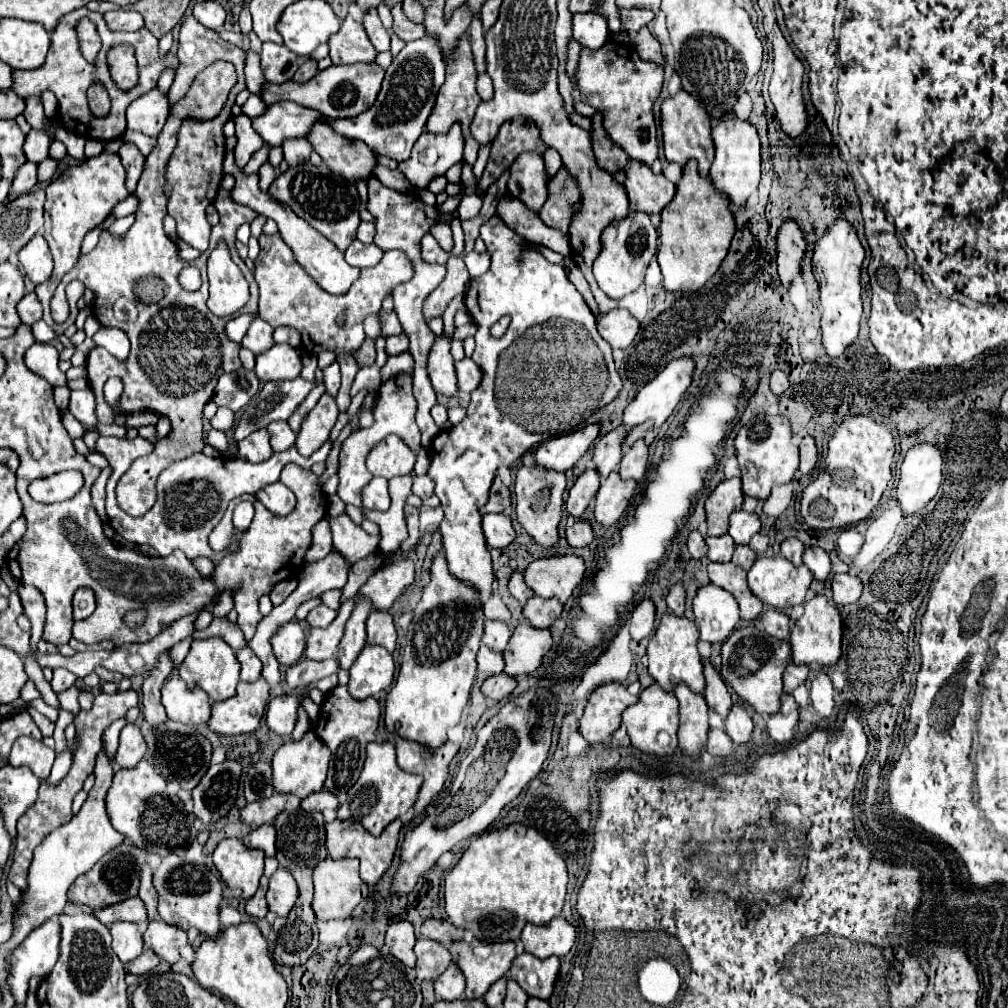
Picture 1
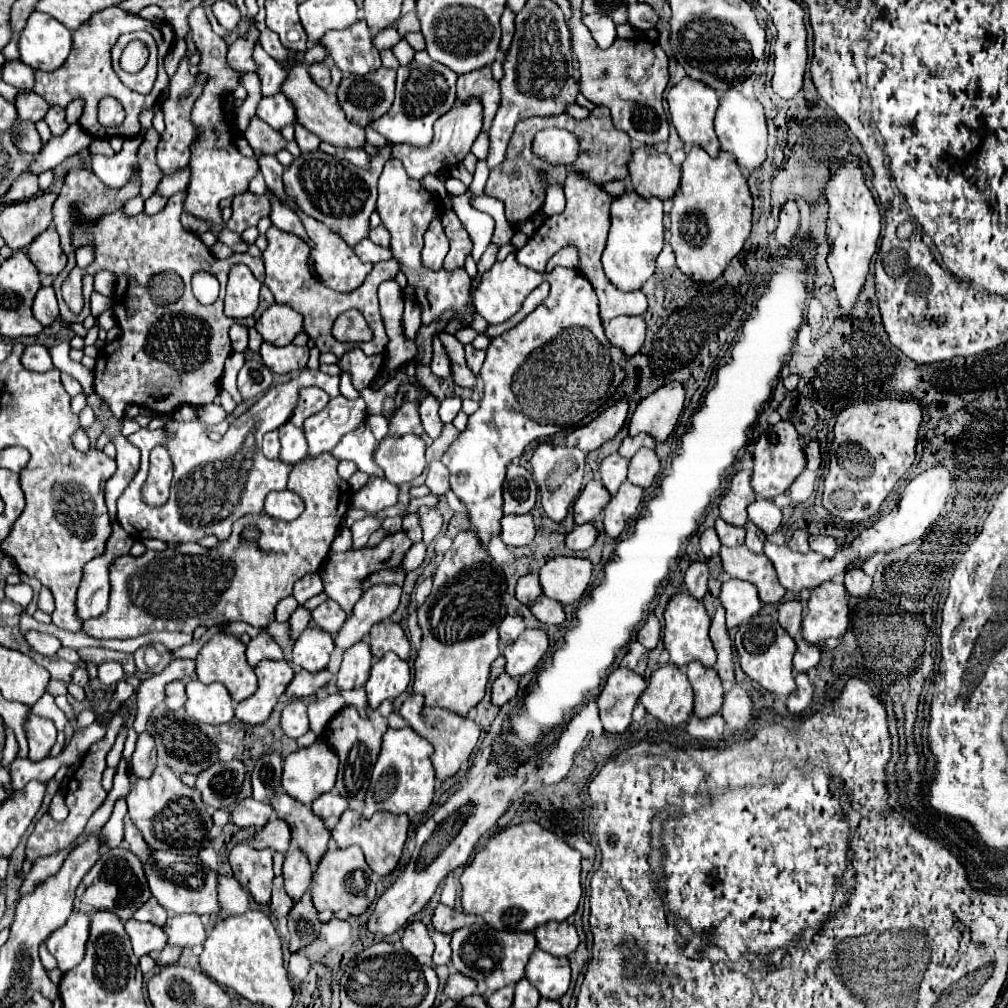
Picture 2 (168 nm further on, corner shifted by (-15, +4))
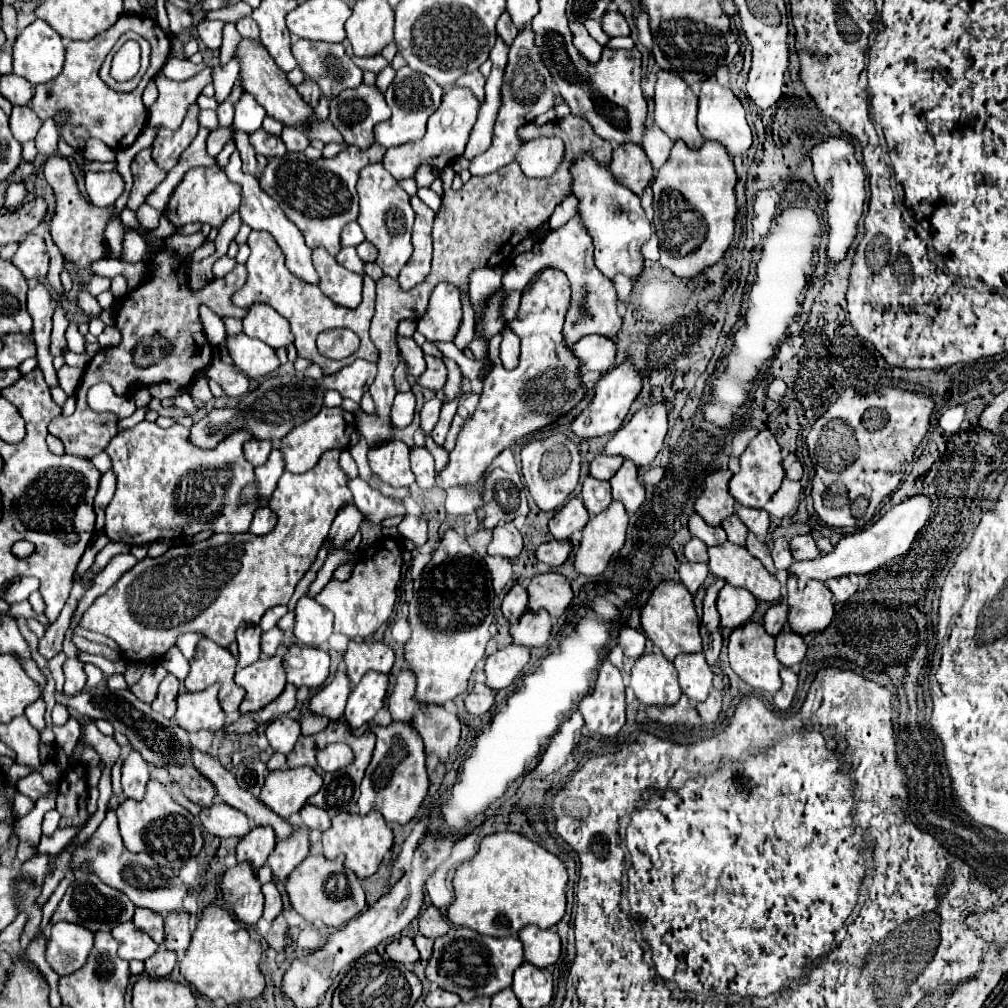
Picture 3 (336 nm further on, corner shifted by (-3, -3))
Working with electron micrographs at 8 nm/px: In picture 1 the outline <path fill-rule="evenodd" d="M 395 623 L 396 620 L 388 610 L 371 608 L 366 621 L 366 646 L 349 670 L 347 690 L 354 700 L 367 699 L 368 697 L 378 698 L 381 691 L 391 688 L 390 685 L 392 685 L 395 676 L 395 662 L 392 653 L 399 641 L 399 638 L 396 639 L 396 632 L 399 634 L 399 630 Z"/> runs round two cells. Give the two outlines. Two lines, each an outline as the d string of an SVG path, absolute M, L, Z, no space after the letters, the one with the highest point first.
M371 608L366 621L366 646L378 645L392 654L399 641L399 638L396 639L399 630L395 623L388 610Z
M378 645L362 649L349 670L348 693L354 700L378 698L381 691L389 690L395 676L393 655Z

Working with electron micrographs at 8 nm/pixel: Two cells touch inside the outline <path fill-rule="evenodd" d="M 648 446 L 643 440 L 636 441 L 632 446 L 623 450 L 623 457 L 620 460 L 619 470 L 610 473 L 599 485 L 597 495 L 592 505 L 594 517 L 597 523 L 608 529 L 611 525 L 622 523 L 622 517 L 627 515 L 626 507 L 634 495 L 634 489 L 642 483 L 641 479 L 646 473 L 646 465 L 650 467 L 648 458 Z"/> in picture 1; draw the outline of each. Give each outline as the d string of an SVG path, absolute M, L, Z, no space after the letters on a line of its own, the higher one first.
M643 440L636 441L632 446L623 450L623 457L620 460L619 474L622 480L632 479L638 484L646 473L646 465L650 467L648 458L648 446Z
M618 471L610 473L609 477L605 478L599 485L597 495L592 505L594 517L597 523L608 529L611 525L622 523L622 517L627 515L626 507L634 495L634 489L639 487L639 484L632 479L622 480Z

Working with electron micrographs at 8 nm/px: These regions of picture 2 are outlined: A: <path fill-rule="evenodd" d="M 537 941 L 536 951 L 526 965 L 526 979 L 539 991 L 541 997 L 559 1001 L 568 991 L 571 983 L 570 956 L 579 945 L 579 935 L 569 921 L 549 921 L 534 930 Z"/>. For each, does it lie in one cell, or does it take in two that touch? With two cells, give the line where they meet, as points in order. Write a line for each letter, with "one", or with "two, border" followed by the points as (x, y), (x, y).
A: two, border (538, 948), (540, 947), (555, 956), (567, 956)

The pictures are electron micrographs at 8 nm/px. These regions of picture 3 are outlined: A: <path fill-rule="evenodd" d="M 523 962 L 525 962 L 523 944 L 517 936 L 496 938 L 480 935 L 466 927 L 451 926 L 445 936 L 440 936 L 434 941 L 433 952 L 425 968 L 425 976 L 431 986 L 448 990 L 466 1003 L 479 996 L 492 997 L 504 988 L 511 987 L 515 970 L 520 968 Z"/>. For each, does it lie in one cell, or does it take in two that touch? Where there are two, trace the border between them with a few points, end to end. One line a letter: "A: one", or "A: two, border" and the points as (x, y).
A: one

